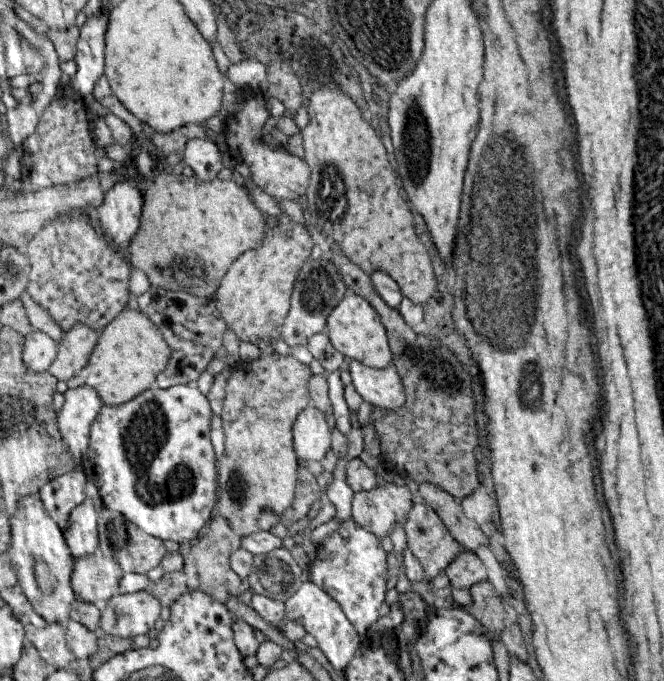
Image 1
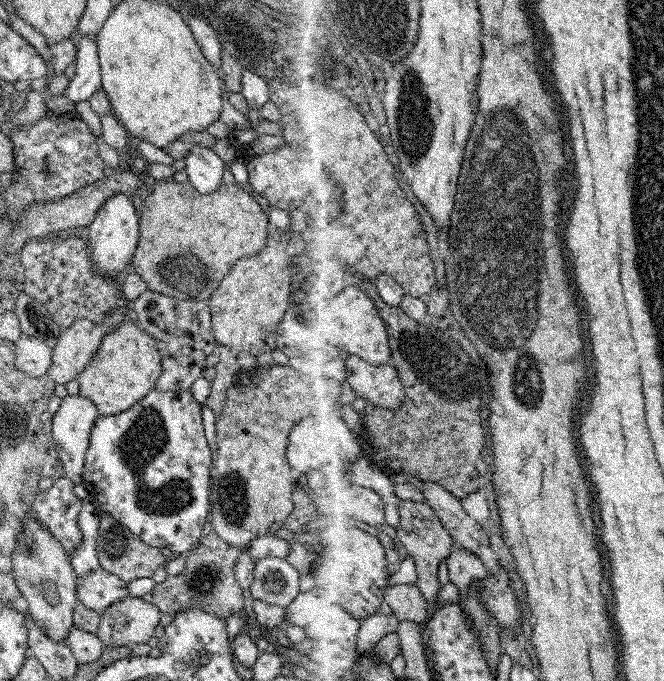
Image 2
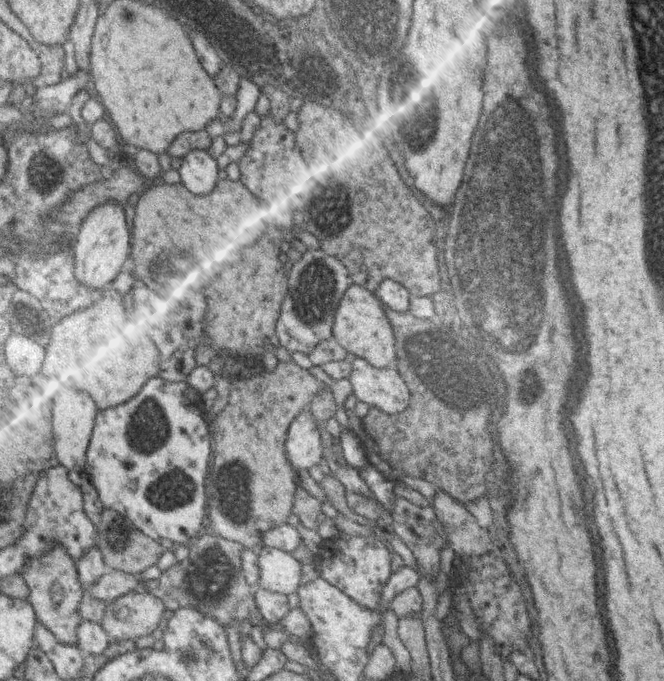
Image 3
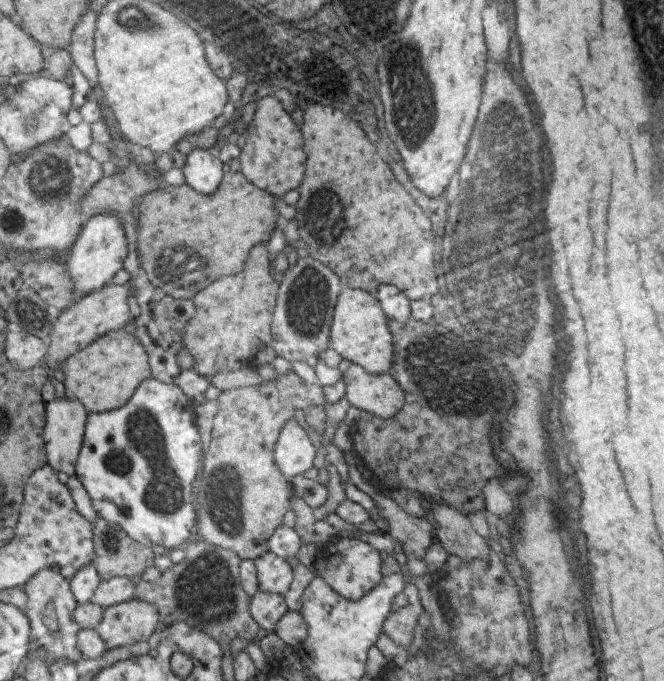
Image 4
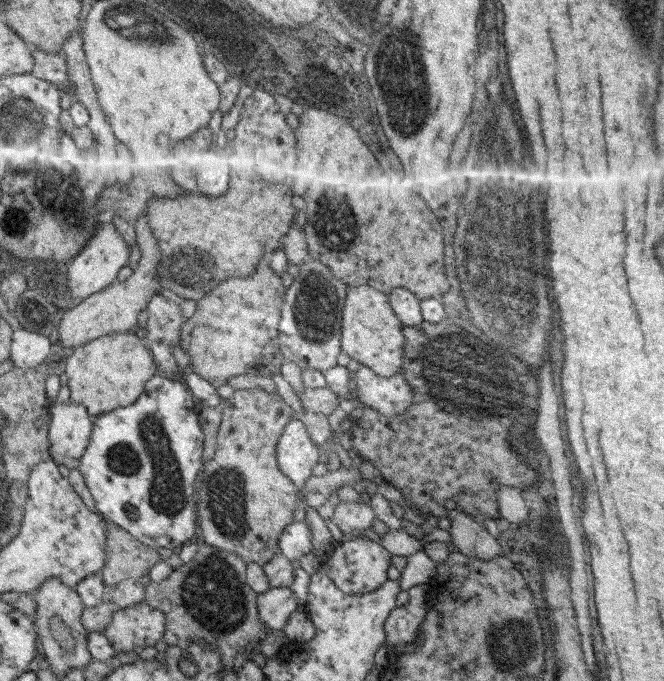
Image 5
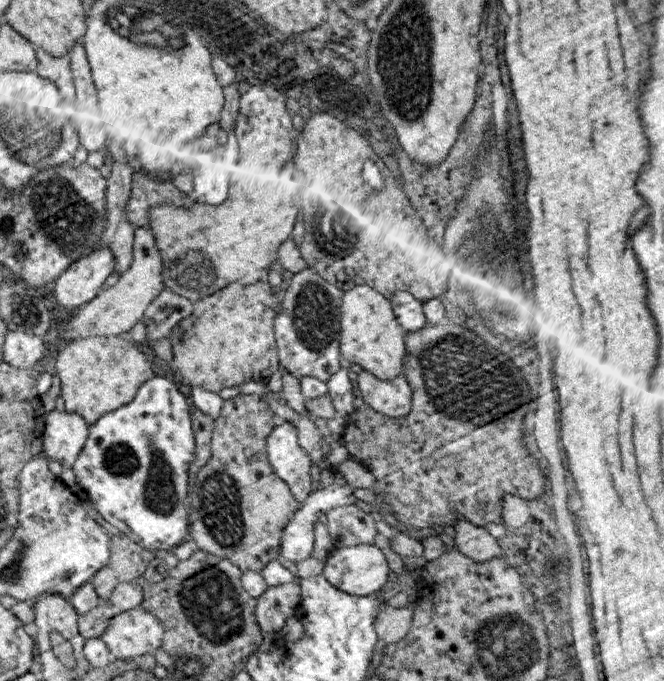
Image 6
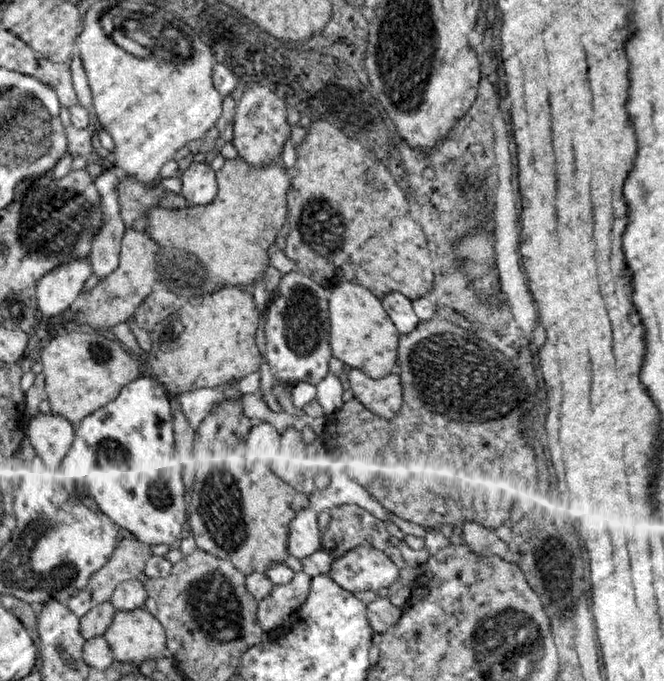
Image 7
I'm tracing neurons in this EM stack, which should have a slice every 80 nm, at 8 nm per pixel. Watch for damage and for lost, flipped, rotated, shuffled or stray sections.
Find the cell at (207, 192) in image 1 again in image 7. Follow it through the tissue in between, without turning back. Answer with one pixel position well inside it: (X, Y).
(204, 247)

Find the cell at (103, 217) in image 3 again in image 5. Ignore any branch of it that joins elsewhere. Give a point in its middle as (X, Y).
(96, 268)

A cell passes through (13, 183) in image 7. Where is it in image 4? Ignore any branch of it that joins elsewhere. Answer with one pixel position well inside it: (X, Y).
(38, 114)

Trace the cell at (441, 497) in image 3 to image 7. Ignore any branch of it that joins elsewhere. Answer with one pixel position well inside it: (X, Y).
(485, 543)

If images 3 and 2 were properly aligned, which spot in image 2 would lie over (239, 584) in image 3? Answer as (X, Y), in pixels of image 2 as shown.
(234, 594)

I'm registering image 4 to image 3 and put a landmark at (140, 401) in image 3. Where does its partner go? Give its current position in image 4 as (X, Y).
(135, 405)

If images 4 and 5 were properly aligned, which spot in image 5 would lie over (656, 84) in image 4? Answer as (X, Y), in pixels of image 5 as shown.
(648, 84)

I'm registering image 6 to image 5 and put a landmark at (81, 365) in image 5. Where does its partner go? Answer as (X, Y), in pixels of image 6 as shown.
(78, 367)

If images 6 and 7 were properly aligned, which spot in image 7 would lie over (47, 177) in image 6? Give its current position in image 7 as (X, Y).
(35, 174)

